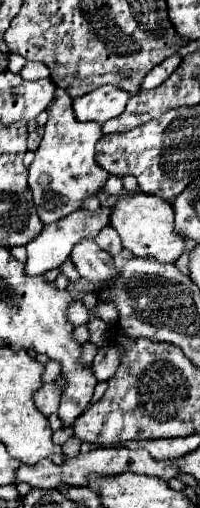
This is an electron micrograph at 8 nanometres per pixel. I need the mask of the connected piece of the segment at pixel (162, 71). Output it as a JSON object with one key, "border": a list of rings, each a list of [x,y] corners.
{"border":[[[174,55],[172,59],[166,59],[166,63],[154,67],[148,77],[144,77],[142,85],[140,85],[140,91],[150,91],[150,89],[156,89],[156,85],[162,85],[162,81],[176,69],[176,65],[180,63],[182,59],[178,55]]]}

